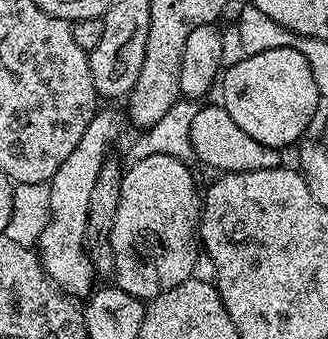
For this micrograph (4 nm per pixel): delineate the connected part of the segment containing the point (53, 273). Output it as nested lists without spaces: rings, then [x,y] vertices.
[[[100,110],[93,121],[89,121],[89,129],[85,129],[81,141],[77,141],[77,149],[61,161],[61,169],[57,169],[49,180],[51,220],[45,227],[45,233],[41,233],[37,254],[43,263],[43,272],[60,291],[71,297],[90,296],[97,283],[95,270],[85,249],[85,225],[97,173],[101,173],[101,165],[109,158],[110,151],[107,150],[118,141],[123,131],[125,119],[120,112],[119,115],[115,111]]]

